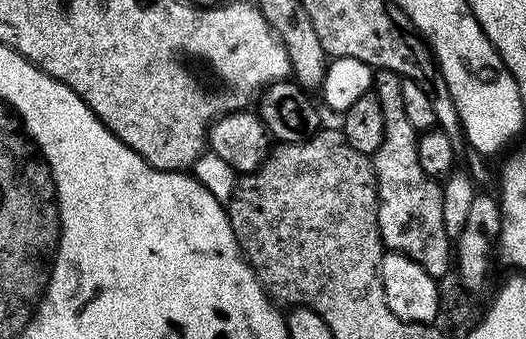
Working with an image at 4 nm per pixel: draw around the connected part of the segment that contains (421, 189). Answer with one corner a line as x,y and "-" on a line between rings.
377,70
374,75
374,93
382,105
382,122
386,129
382,133
382,145
370,156
372,168
376,174
376,188
378,189
378,229
389,252
397,255
410,257
434,280
443,280
442,277
454,267
454,249
450,244
446,233
446,221
442,221
442,197
444,188
437,180
426,177
422,165
418,161
418,132
410,120
406,117
406,109
402,102
402,79
398,73
393,71

